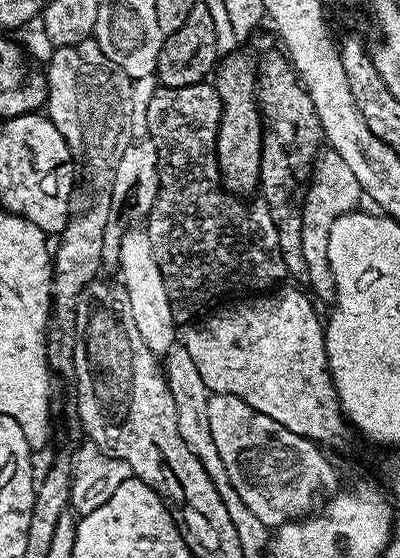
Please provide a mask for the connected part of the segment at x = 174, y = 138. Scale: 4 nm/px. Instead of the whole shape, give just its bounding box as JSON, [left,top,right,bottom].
[144,82,288,326]

